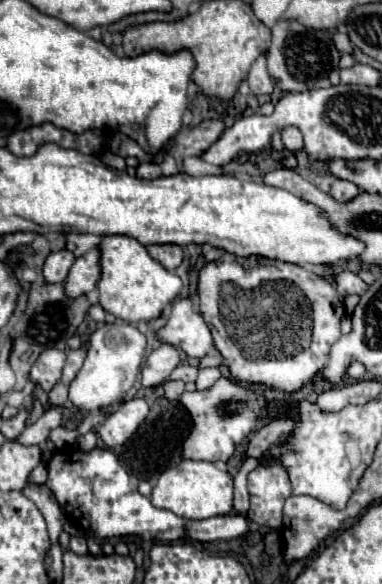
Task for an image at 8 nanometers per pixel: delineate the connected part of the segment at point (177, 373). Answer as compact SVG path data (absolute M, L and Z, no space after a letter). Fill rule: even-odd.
M177 366L173 370L173 374L169 376L169 380L183 380L183 382L193 382L197 378L197 368L193 366Z

